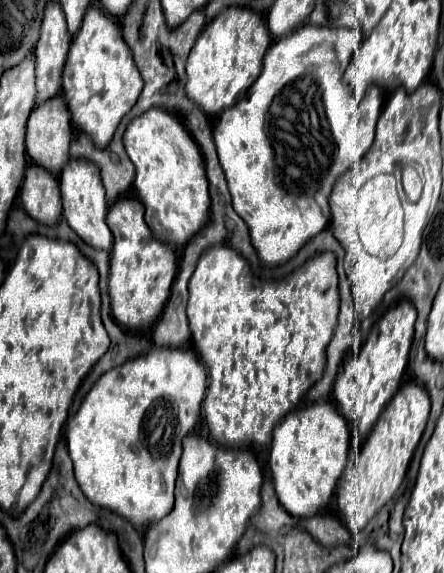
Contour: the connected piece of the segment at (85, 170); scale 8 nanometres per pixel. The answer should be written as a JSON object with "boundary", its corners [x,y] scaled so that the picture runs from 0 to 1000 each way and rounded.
{"boundary":[[[160,277],[146,288],[146,302],[133,309],[137,319],[137,344],[142,344],[142,379],[151,382],[155,396],[200,428],[214,435],[250,435],[255,410],[236,389],[241,375],[241,351],[236,351],[236,326],[227,323],[227,302],[218,288],[187,288],[187,281]]]}

